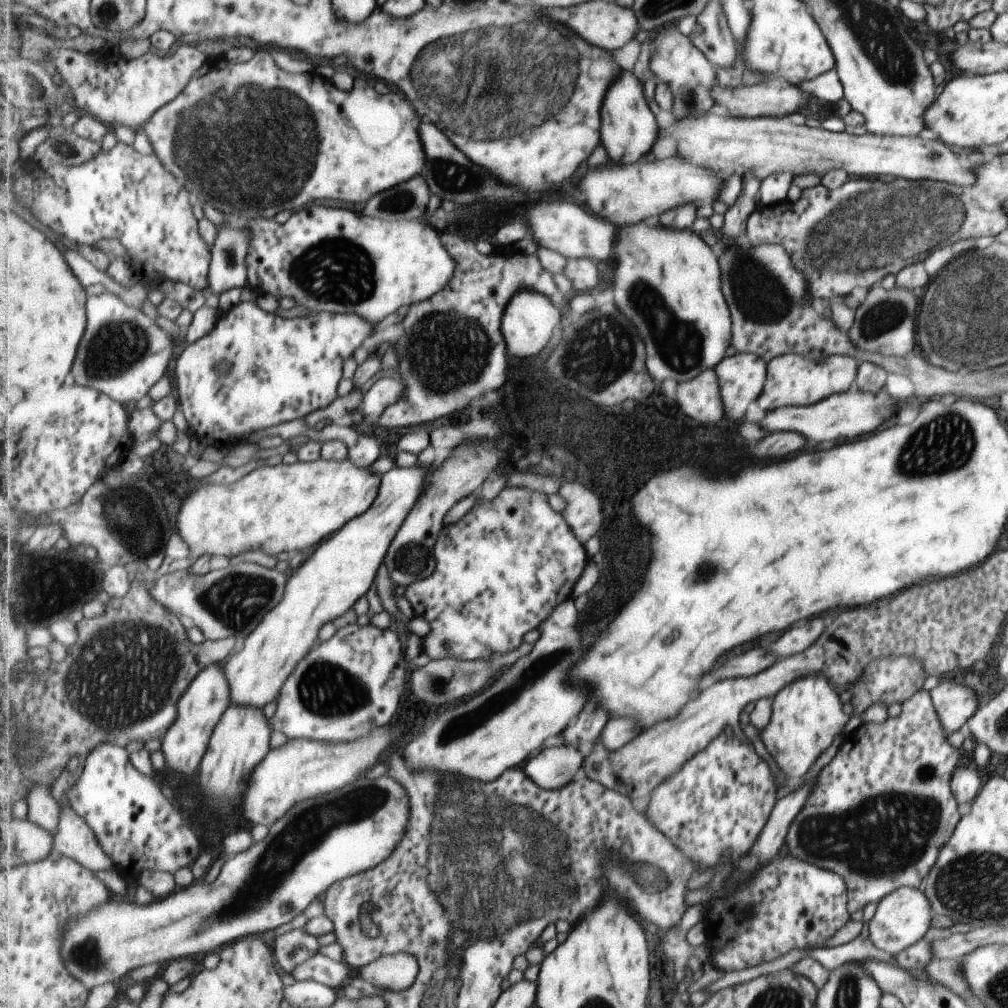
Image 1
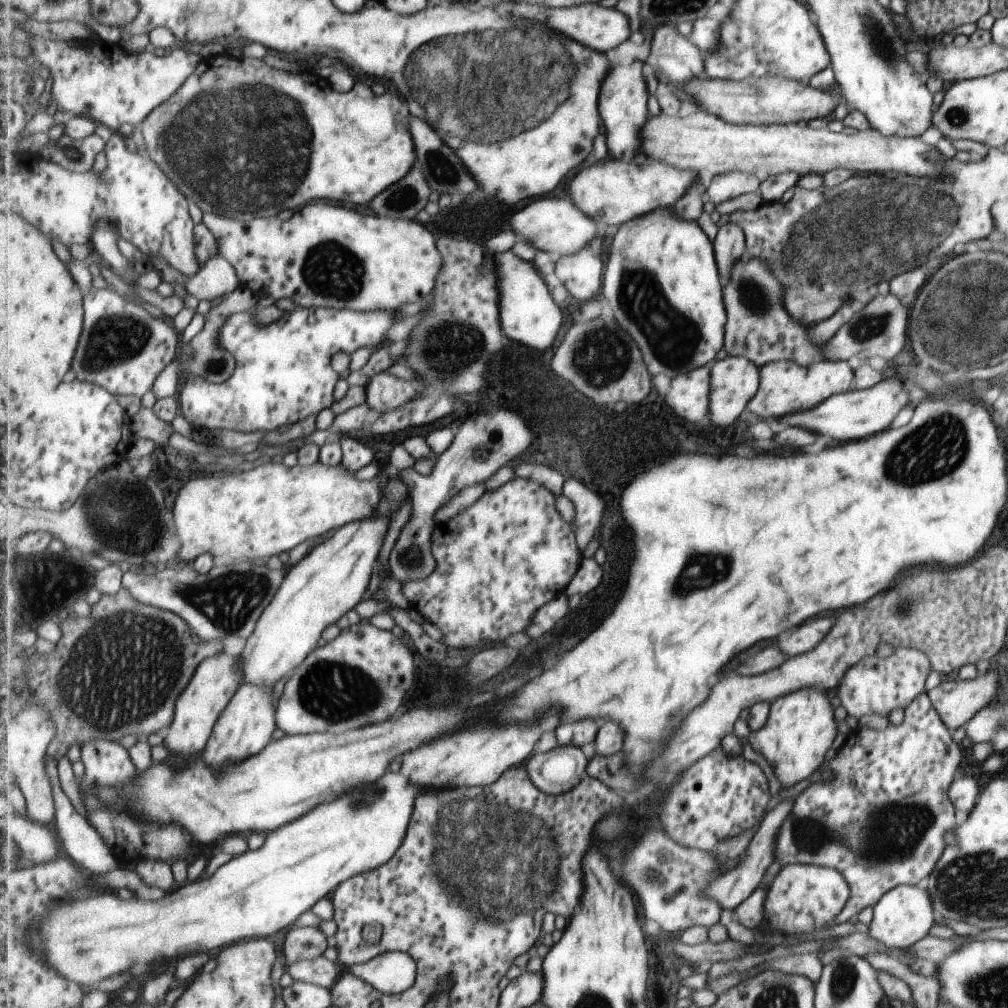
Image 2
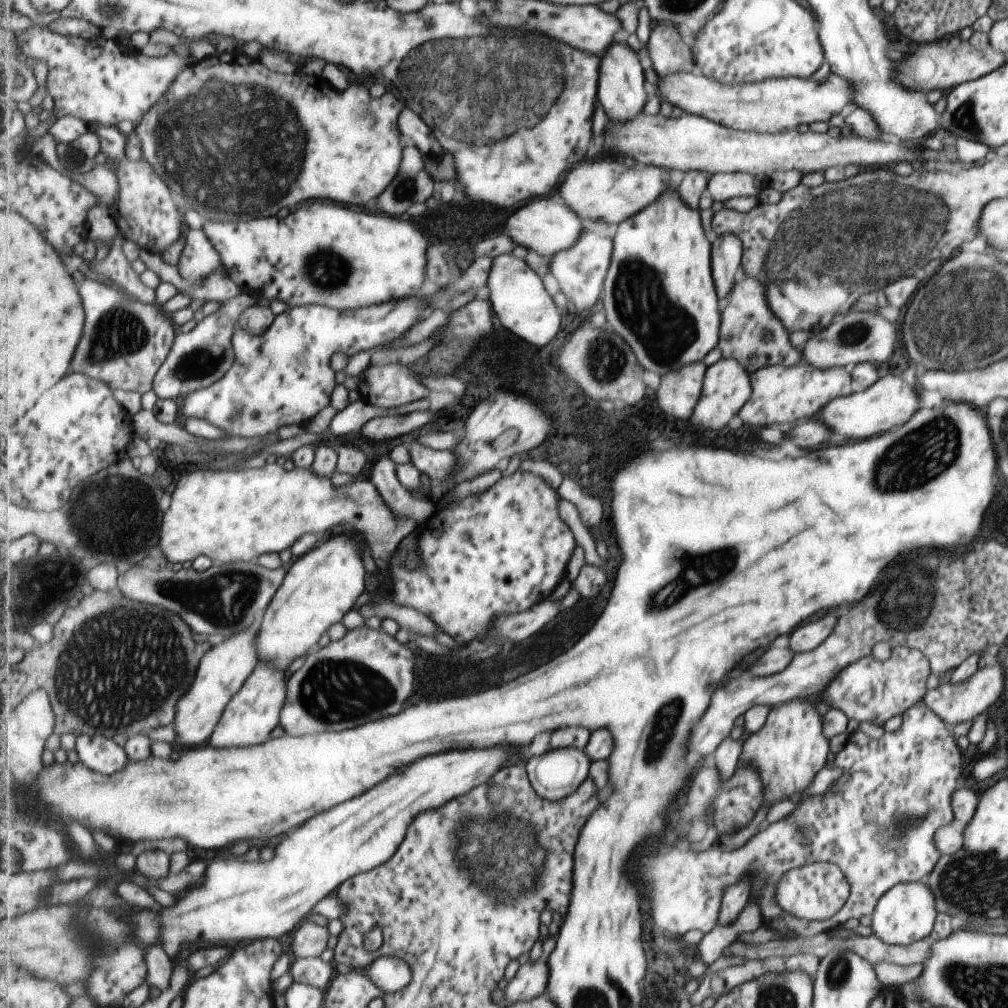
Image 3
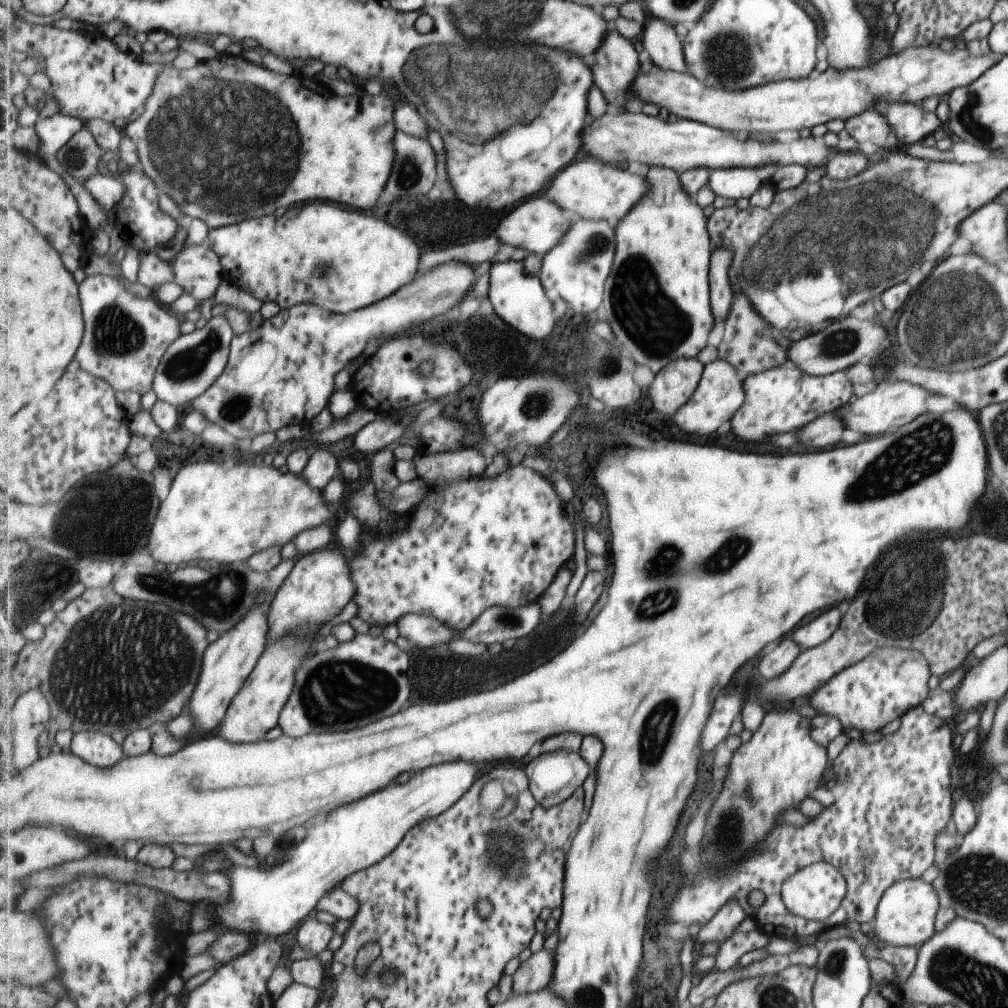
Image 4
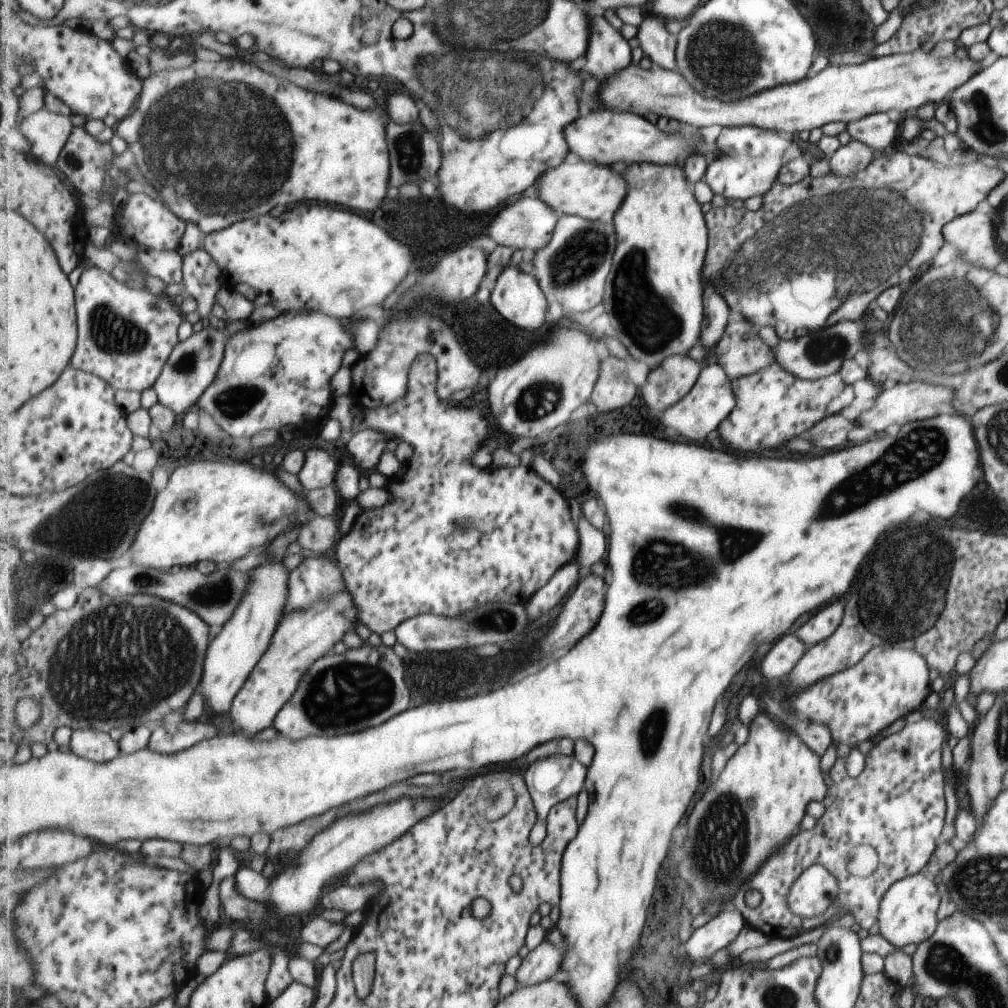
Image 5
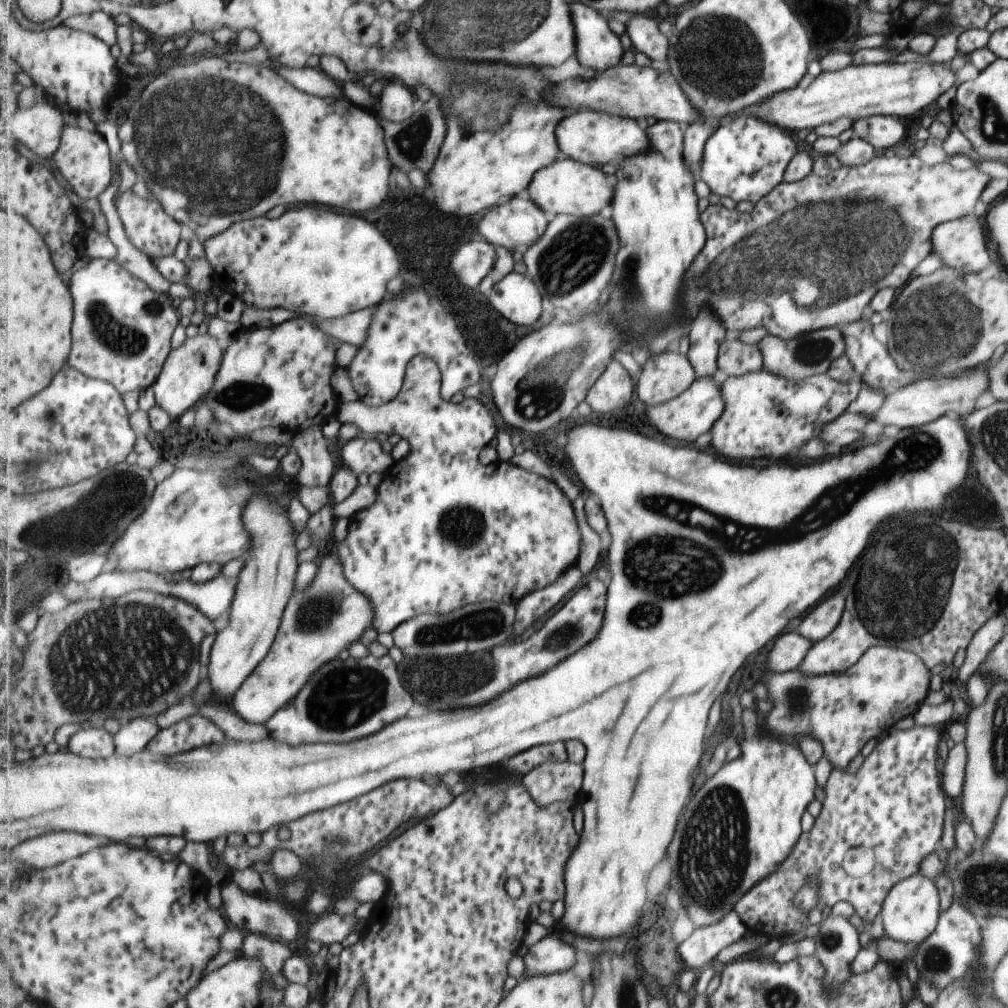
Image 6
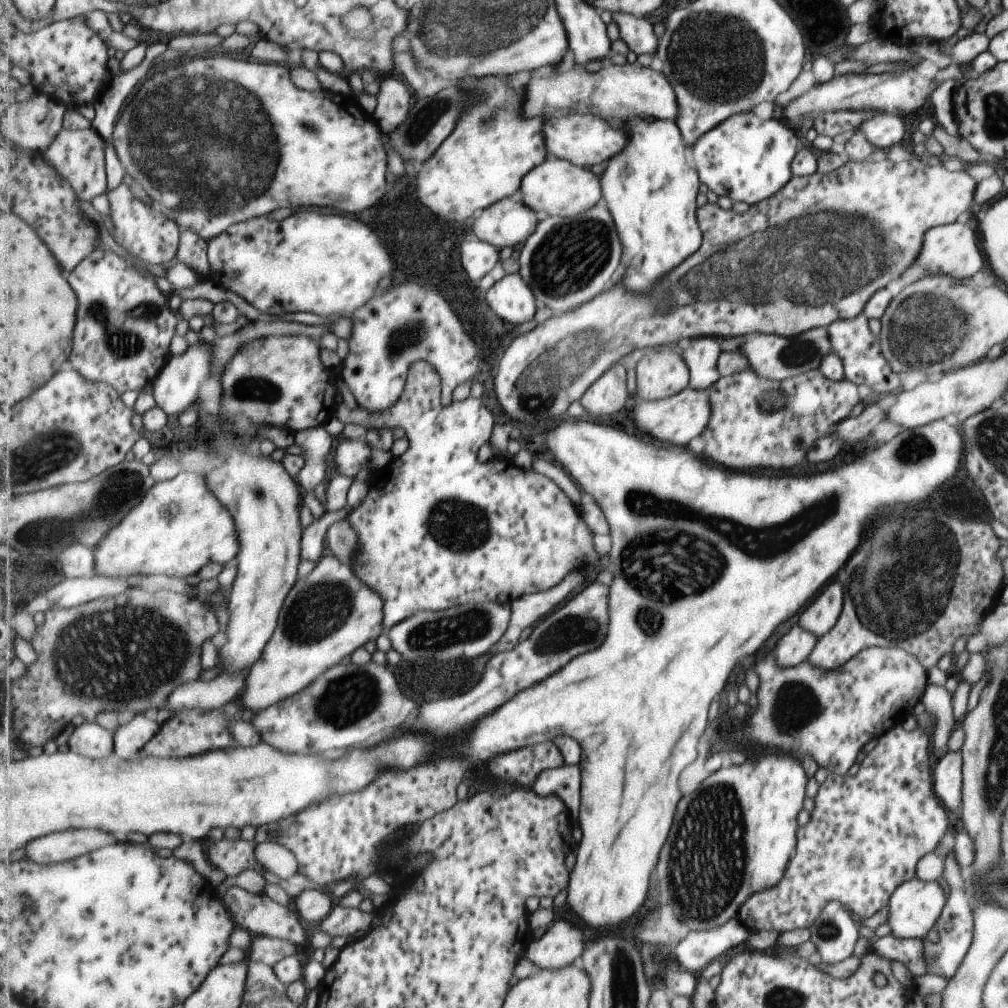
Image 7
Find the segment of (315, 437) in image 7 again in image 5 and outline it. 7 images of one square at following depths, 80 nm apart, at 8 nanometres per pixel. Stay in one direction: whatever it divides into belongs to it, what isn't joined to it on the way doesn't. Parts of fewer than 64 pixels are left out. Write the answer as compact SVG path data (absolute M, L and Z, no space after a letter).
M313 446L305 452L307 460L305 460L305 466L298 475L304 490L309 492L335 484L339 472L335 460L319 446Z

